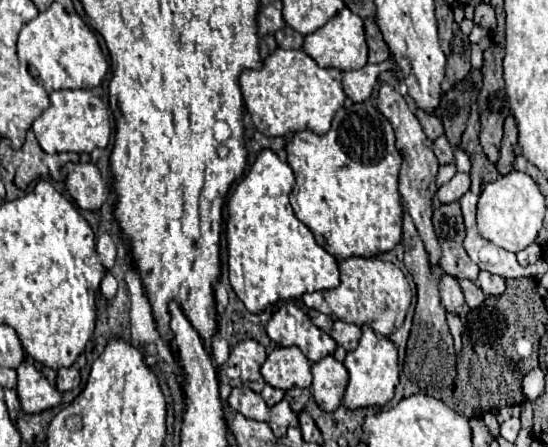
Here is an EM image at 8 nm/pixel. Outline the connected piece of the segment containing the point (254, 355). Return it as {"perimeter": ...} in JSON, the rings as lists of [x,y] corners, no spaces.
{"perimeter":[[[243,340],[233,350],[229,360],[221,368],[221,384],[243,386],[261,380],[259,368],[265,362],[267,352],[257,340]]]}

